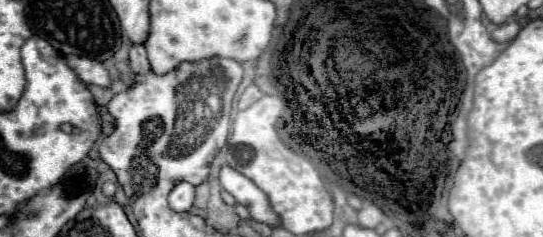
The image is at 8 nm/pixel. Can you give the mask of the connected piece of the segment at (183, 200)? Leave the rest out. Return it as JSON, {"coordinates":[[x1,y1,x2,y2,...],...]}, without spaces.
{"coordinates":[[178,183,178,185,172,189,168,201,170,201,170,207,172,207,174,211,178,211,178,213,190,211,190,207,192,207,192,203,194,203,194,187,192,187,190,183]]}

